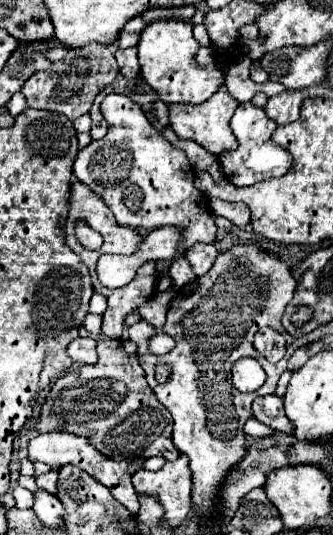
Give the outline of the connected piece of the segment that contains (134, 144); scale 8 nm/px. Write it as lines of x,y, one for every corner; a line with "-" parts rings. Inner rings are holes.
111,93
101,103
101,113
109,125
109,133
101,141
91,141
79,151
73,173
99,195
113,211
119,225
139,231
173,225
181,229
181,243
173,259
157,261
157,271
169,277
169,267
177,257
183,257
197,243
217,243
217,225
207,209
205,195
193,187
193,171
187,155
173,147
147,121
145,113
129,97

